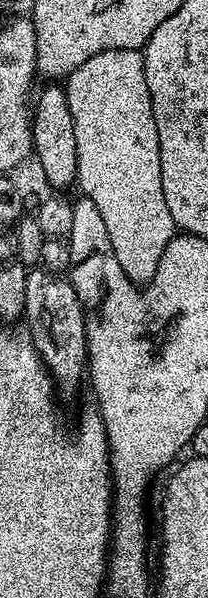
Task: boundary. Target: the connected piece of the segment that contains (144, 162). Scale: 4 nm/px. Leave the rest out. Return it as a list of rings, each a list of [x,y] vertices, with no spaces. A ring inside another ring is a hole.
[[[107,50],[90,56],[82,68],[66,79],[70,116],[74,116],[74,140],[78,143],[78,186],[84,192],[100,190],[98,203],[101,210],[110,212],[114,252],[126,276],[134,283],[147,284],[164,255],[164,249],[178,231],[162,196],[162,164],[158,128],[154,124],[154,108],[150,104],[150,88],[146,88],[144,56],[138,50]]]

